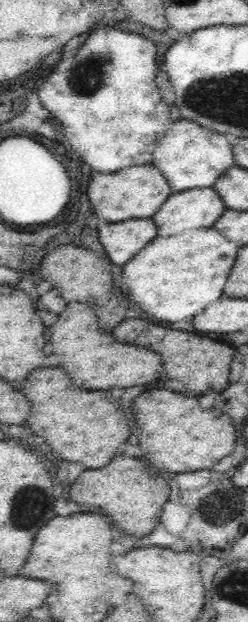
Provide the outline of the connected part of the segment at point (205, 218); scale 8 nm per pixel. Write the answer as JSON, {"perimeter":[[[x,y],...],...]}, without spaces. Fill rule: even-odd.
{"perimeter":[[[213,187],[193,188],[171,193],[168,197],[157,215],[152,215],[161,237],[171,237],[185,230],[213,227],[226,208]]]}

